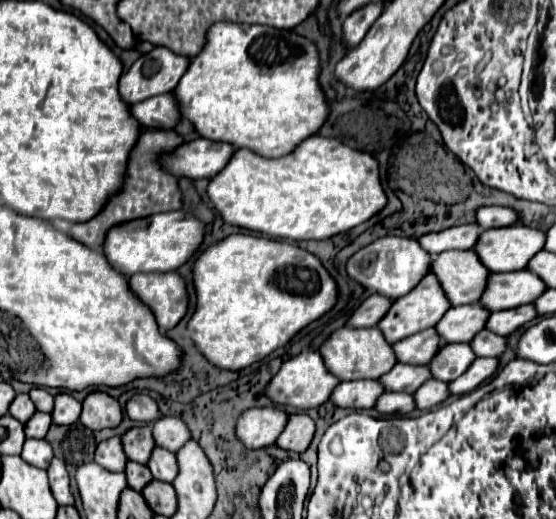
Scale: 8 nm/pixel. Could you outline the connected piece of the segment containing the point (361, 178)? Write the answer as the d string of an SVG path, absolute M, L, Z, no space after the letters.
M312 136L300 144L300 150L294 154L270 160L252 150L236 150L234 158L228 166L212 178L208 184L208 196L214 202L214 208L222 214L228 224L242 226L254 232L260 232L270 238L280 240L326 240L340 232L348 232L350 228L370 220L374 214L384 210L386 192L380 182L378 160L368 154L346 146L340 138L322 138Z

